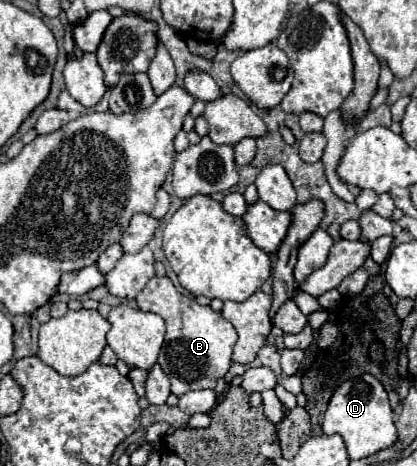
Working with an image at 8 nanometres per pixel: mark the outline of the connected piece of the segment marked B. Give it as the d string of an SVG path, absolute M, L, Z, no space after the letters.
M154 276L136 296L136 304L144 312L154 312L162 316L166 322L166 338L158 356L158 364L170 378L172 392L176 396L182 396L188 390L214 388L216 380L222 378L232 364L230 356L236 344L234 326L210 306L200 306L190 296L180 294L168 276Z

